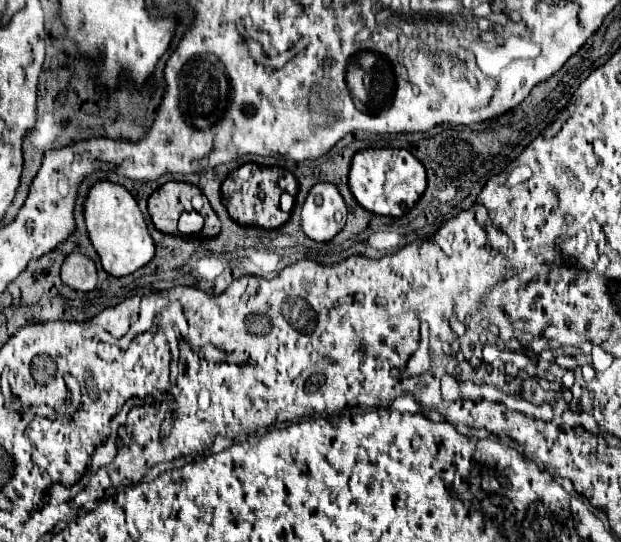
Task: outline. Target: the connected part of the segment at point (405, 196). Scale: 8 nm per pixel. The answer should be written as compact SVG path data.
M380 148L380 150L360 150L354 154L350 176L348 176L350 192L354 194L356 202L380 216L404 216L408 214L420 196L426 190L426 172L418 158L414 158L408 150L394 150L394 148Z

